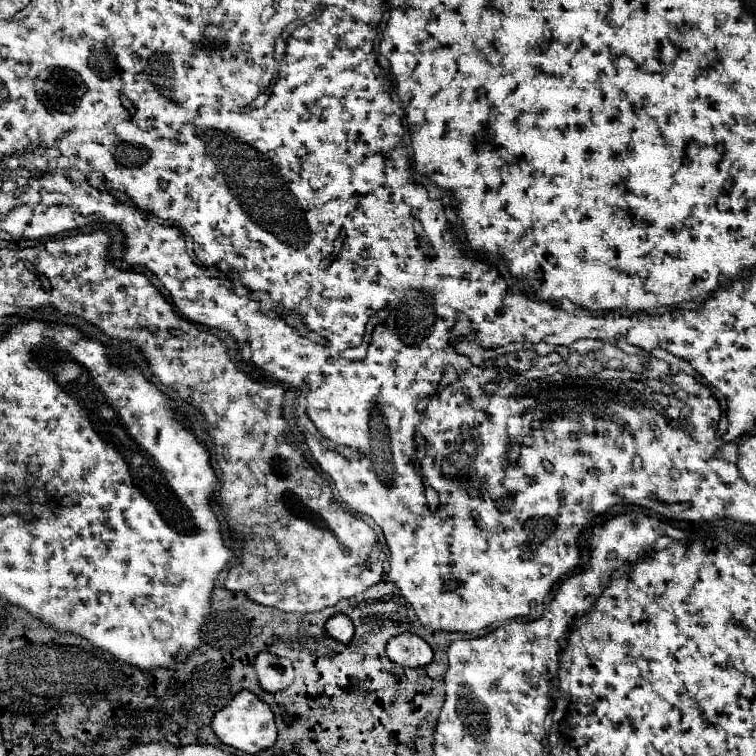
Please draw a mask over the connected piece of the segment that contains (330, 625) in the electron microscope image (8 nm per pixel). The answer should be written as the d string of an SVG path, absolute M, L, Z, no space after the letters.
M337 613L333 615L327 623L325 623L325 629L327 633L335 639L335 641L341 641L341 643L349 643L351 637L353 637L353 623L347 615L343 613Z

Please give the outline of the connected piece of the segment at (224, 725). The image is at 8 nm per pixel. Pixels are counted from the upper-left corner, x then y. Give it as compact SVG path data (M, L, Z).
M241 691L233 701L215 713L213 717L213 731L221 739L221 743L231 745L239 751L245 751L249 755L257 755L263 749L269 749L277 741L277 727L273 719L273 711L265 701L261 701L251 691Z

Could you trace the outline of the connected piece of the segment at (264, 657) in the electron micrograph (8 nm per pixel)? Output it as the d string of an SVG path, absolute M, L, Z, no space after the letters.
M261 651L255 657L255 673L265 691L277 693L291 685L293 681L293 665L285 657L277 657L269 651Z

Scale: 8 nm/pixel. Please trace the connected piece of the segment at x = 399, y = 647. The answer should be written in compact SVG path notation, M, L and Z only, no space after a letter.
M401 633L389 639L387 657L403 667L427 667L433 659L433 649L419 635Z

